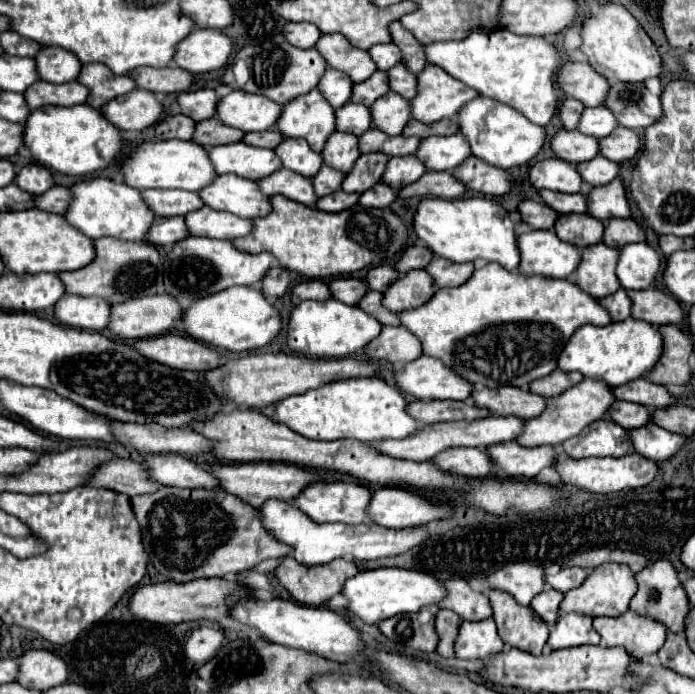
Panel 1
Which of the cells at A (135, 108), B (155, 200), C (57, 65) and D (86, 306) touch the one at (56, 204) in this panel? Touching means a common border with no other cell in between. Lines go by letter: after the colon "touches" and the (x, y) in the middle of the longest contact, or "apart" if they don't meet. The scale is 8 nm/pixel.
A: apart
B: apart
C: apart
D: apart

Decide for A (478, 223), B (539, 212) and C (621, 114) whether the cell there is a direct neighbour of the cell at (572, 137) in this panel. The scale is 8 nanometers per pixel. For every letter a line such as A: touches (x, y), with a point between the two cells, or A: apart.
A: apart
B: apart
C: apart

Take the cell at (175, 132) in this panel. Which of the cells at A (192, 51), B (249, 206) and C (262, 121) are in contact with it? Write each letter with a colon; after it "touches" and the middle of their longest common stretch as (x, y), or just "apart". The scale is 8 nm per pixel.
A: apart
B: apart
C: apart

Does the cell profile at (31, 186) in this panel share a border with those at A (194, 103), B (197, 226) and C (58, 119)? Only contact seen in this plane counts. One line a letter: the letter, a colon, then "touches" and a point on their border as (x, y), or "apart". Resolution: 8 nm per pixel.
A: apart
B: apart
C: touches (43, 166)

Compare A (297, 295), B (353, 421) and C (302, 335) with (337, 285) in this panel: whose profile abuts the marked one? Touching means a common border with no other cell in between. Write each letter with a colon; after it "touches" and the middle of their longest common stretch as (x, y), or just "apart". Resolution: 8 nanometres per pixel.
A: touches (328, 289)
B: apart
C: touches (342, 302)

